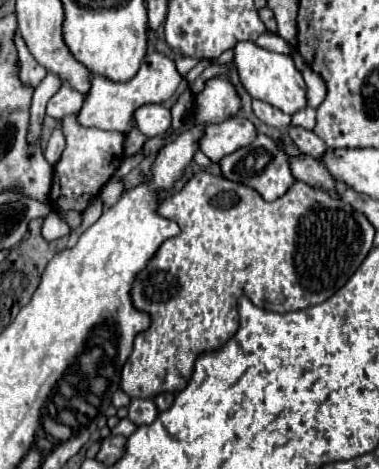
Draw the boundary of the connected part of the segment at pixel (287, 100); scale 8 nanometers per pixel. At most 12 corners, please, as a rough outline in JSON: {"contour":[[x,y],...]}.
{"contour":[[235,46],[245,90],[285,114],[307,106],[289,54]]}

